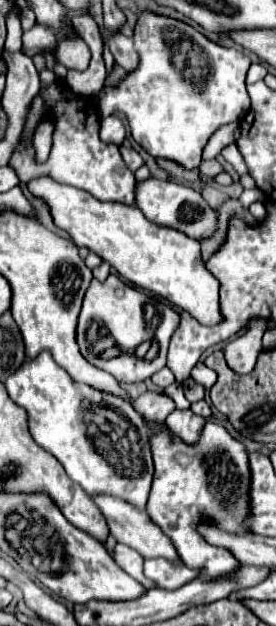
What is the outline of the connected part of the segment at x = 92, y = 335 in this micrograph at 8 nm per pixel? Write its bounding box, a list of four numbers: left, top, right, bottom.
[77,274,181,384]

